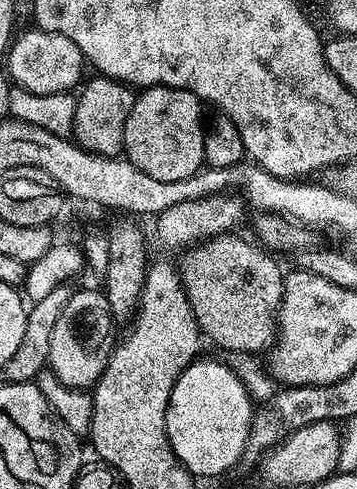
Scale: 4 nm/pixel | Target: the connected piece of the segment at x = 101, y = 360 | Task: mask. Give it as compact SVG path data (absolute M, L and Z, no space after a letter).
M75 290L70 296L68 305L64 305L64 309L60 309L60 317L56 317L56 325L52 325L52 345L48 345L48 357L50 358L48 367L49 370L56 373L56 377L60 381L64 381L64 385L69 387L93 388L99 377L104 373L110 355L114 352L116 346L116 338L114 339L116 324L106 296L101 290L90 290L94 291Z

